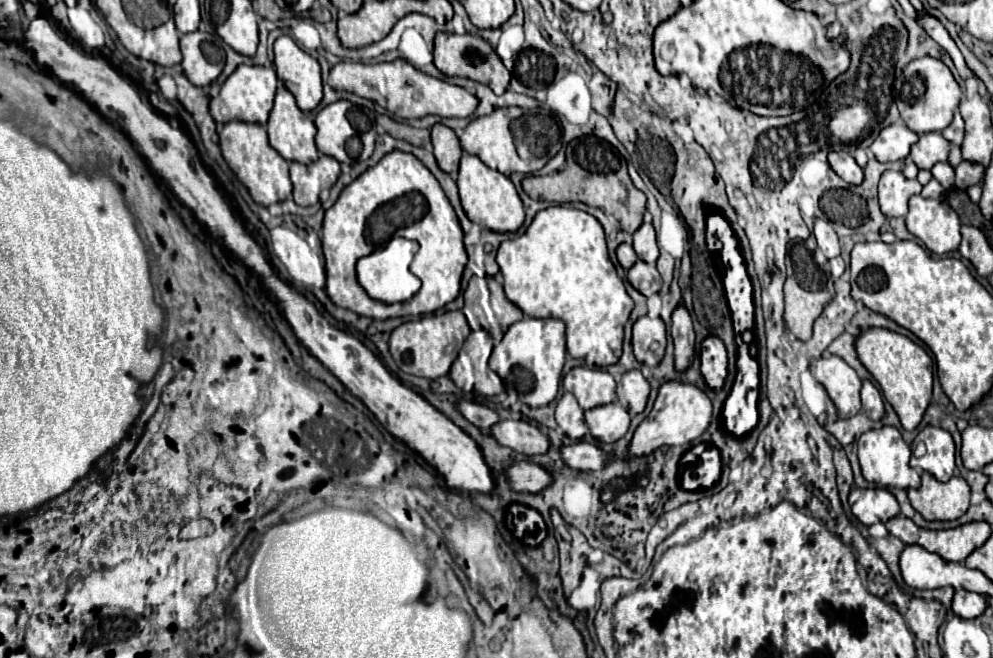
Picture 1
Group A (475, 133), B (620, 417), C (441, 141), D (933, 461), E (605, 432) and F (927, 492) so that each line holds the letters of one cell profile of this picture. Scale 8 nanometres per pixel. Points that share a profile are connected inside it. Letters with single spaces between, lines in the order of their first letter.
A
B E
C
D
F

